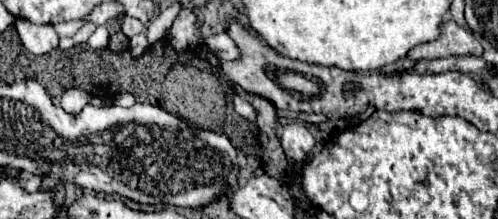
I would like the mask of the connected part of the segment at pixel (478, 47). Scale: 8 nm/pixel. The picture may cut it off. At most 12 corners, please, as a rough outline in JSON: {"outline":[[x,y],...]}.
{"outline":[[454,20],[438,40],[418,44],[406,58],[482,56],[482,44]]}

